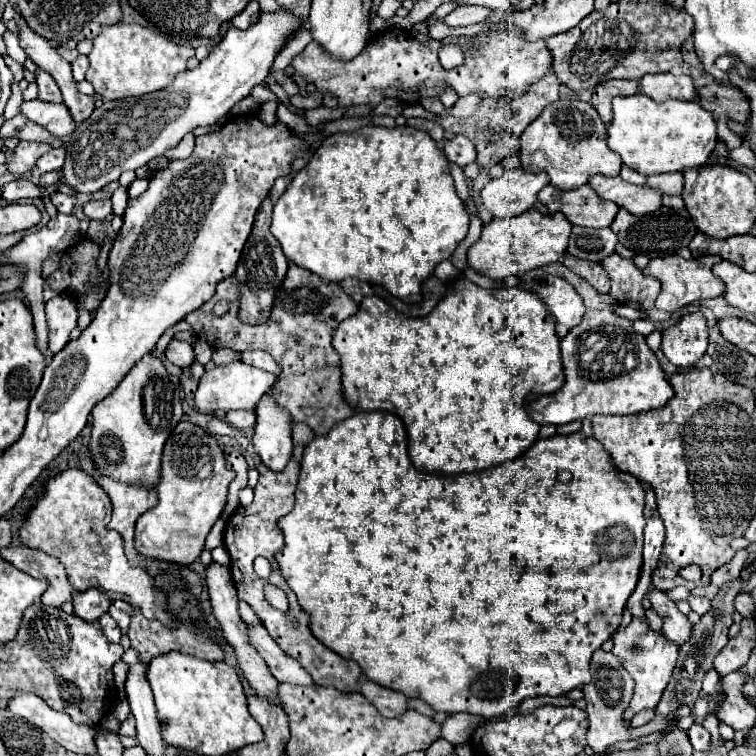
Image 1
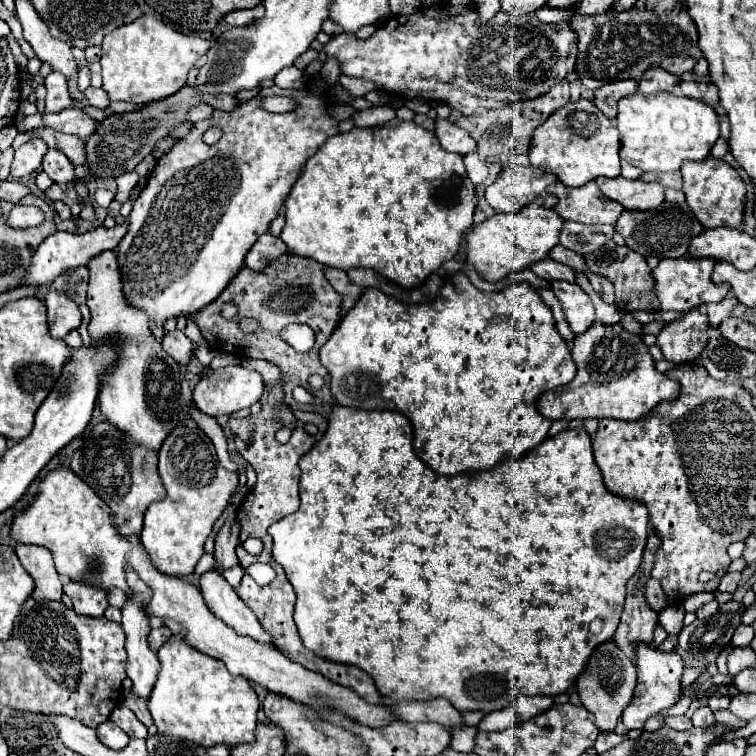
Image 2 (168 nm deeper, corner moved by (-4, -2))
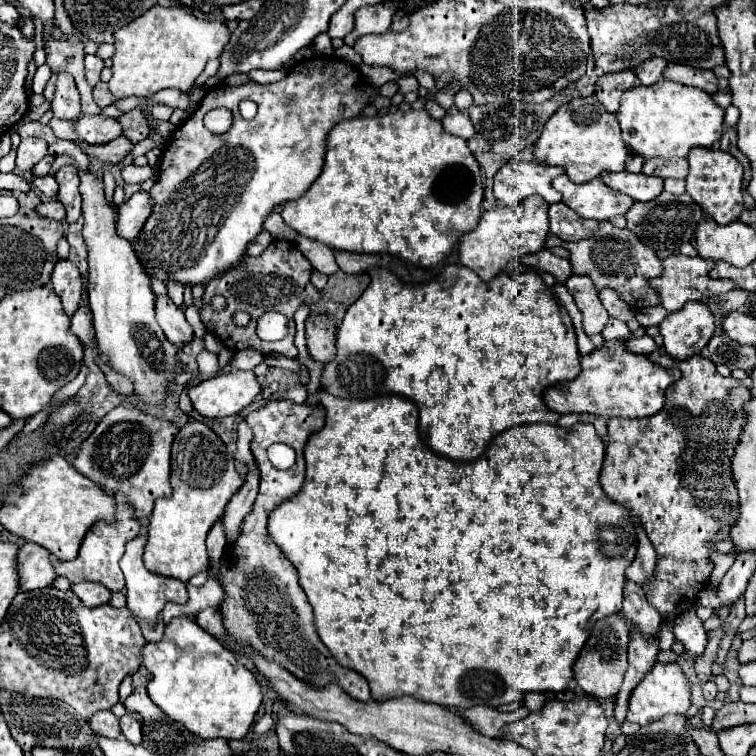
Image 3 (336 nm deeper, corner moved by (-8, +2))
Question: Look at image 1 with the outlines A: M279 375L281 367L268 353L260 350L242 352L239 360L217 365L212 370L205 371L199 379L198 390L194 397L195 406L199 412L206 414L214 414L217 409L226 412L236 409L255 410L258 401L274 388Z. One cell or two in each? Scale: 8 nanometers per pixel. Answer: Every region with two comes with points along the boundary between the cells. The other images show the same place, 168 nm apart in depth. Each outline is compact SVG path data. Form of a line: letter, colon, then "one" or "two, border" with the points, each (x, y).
A: two, border (239, 360), (241, 359), (267, 372), (270, 371), (277, 377)

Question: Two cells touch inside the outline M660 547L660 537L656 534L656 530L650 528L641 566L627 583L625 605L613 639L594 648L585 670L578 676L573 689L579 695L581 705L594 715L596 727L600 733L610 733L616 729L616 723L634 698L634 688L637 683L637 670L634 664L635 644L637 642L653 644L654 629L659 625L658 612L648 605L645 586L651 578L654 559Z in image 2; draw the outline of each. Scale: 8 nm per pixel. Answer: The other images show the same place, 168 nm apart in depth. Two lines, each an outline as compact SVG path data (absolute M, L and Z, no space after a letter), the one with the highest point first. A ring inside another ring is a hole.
M650 528L647 537L647 544L644 548L643 559L641 566L639 567L636 575L633 576L627 583L627 594L625 597L625 605L623 608L622 616L616 632L613 635L612 642L616 643L616 646L625 653L626 656L631 657L631 660L635 662L634 648L637 642L644 642L647 644L653 644L654 629L659 625L658 612L654 611L648 601L646 601L645 586L648 580L651 578L651 571L653 569L654 559L656 553L658 553L661 547L660 537L656 534L656 530Z
M612 640L594 648L593 654L586 664L585 670L578 676L574 691L579 695L581 705L594 715L597 729L600 733L610 733L616 729L616 723L622 717L623 711L629 707L634 698L634 688L637 683L637 670L631 657L626 656Z

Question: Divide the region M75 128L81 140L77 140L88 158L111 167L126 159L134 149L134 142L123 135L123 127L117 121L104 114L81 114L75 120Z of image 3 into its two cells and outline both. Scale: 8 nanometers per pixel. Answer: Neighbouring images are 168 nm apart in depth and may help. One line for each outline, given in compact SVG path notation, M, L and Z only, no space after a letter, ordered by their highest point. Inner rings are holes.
M81 114L79 119L75 120L75 128L81 141L90 145L104 145L123 135L122 124L117 118L104 114Z
M120 135L104 145L90 145L81 140L77 140L81 149L88 155L88 158L94 159L103 163L104 166L111 167L126 159L126 155L130 155L134 149L134 142L125 135Z

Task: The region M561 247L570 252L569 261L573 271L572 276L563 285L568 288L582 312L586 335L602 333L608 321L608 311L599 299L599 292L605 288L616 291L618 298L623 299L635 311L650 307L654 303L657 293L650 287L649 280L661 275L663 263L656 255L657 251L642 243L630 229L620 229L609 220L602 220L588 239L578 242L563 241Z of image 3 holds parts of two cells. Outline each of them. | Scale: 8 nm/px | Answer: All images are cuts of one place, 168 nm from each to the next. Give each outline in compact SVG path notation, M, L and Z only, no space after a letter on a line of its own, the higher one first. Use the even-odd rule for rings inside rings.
M602 220L588 239L578 242L563 241L561 247L570 252L569 261L573 274L586 275L594 283L595 290L601 292L610 288L616 291L618 298L623 299L635 311L654 303L657 293L650 287L649 280L661 275L663 263L656 255L657 251L642 243L630 229L620 229L609 220Z
M572 274L563 284L572 294L574 302L582 312L582 324L586 335L602 333L608 321L608 311L599 299L599 291L586 275Z

